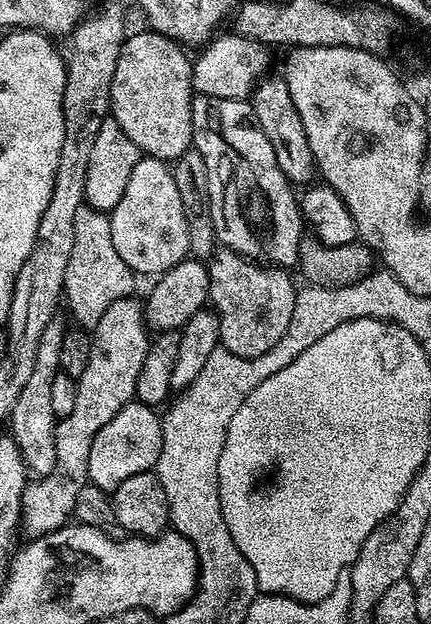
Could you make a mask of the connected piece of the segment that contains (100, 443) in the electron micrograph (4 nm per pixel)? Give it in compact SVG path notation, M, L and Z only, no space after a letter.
M137 401L126 403L124 409L120 409L120 413L116 413L100 433L96 433L96 441L92 441L92 453L88 453L88 480L102 491L113 493L128 481L128 477L154 471L161 448L162 420L159 412Z

